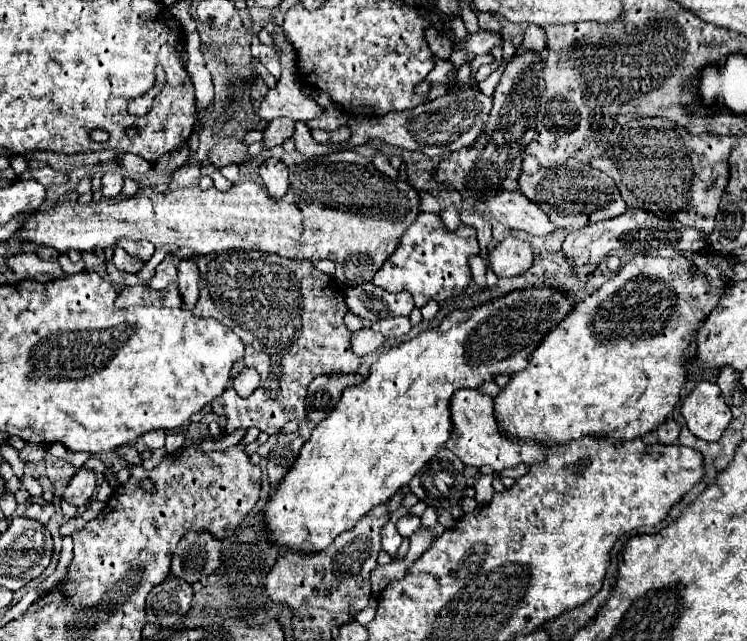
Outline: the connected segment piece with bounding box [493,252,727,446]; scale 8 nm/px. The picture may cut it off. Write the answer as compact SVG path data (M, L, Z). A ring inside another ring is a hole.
M677 252L673 258L653 258L639 254L631 262L627 262L615 278L607 280L601 288L597 288L591 296L585 300L577 302L573 306L573 312L565 316L563 324L553 328L545 340L541 340L539 348L535 348L533 356L529 356L529 368L517 372L511 376L509 384L501 388L501 392L493 398L495 400L495 418L499 424L499 432L505 434L507 438L517 438L517 440L533 440L543 446L561 446L569 444L571 440L579 440L583 436L597 436L597 438L607 438L611 444L623 444L635 438L641 438L643 434L655 430L675 408L679 402L679 396L685 388L687 382L687 354L689 354L689 340L697 326L705 320L705 316L717 306L721 294L727 288L727 280L723 278L723 272L709 262L709 252L705 254L693 254L693 252Z

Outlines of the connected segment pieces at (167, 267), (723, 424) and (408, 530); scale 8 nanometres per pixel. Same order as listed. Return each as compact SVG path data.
M169 252L165 256L165 260L157 266L157 272L151 280L145 282L145 286L153 288L153 290L165 290L169 286L169 282L177 282L177 264L181 258L173 256L173 252Z
M711 382L697 384L683 400L681 412L687 428L707 442L717 442L731 422L731 410L727 408L719 386Z
M407 514L407 516L403 516L403 518L399 518L397 520L397 530L399 530L399 534L403 536L403 538L409 538L413 532L417 532L421 528L421 520L417 518L417 516L411 516L411 514Z

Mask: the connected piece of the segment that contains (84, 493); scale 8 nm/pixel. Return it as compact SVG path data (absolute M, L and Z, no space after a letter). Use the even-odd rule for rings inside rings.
M81 468L73 476L73 480L67 484L67 488L63 490L63 500L73 504L73 506L85 506L93 498L95 488L97 488L95 472L87 470L87 468Z

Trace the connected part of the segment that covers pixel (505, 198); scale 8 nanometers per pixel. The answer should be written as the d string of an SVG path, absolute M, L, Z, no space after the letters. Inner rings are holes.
M499 192L497 196L487 198L485 204L491 216L507 228L523 230L533 236L553 234L557 230L547 214L527 196L521 196L521 192Z

